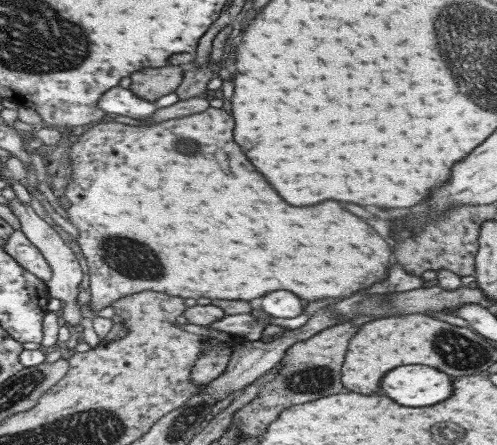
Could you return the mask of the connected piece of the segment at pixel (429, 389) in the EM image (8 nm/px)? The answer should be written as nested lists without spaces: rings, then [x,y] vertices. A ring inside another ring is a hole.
[[[400,365],[382,377],[380,391],[404,407],[426,407],[452,393],[450,376],[426,365]]]

